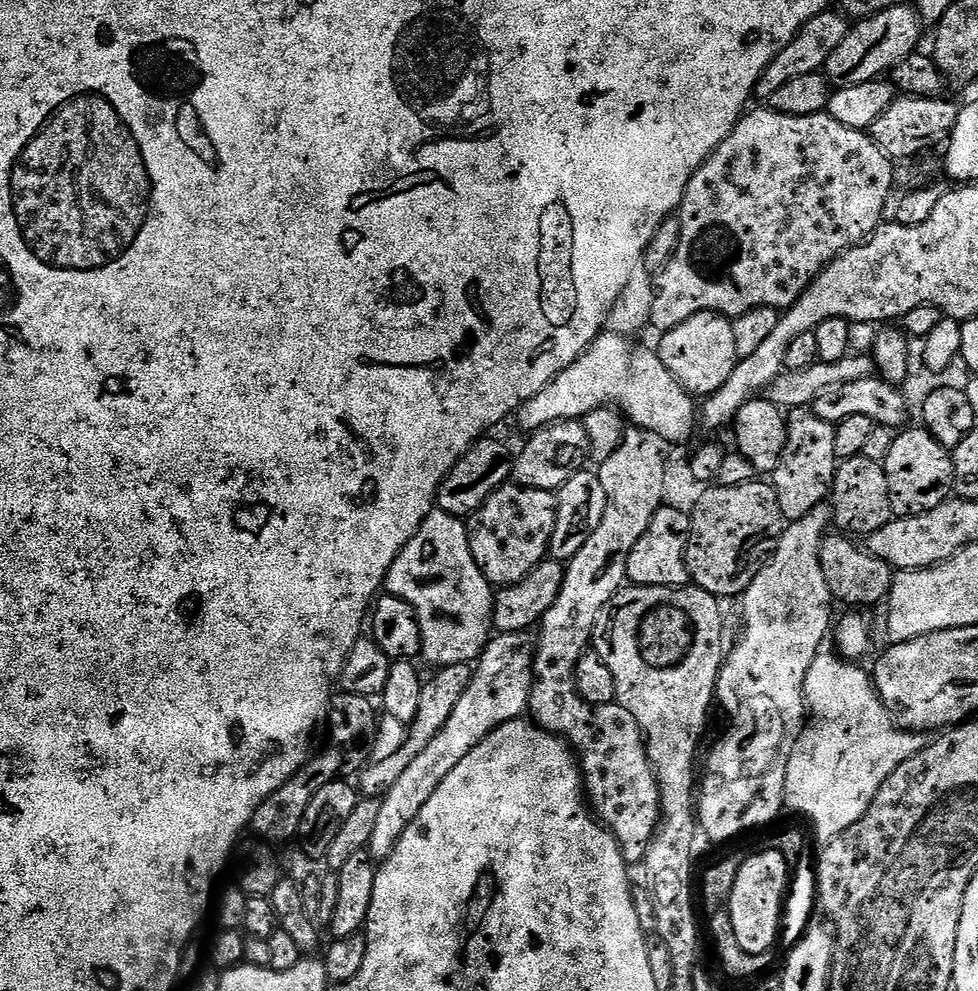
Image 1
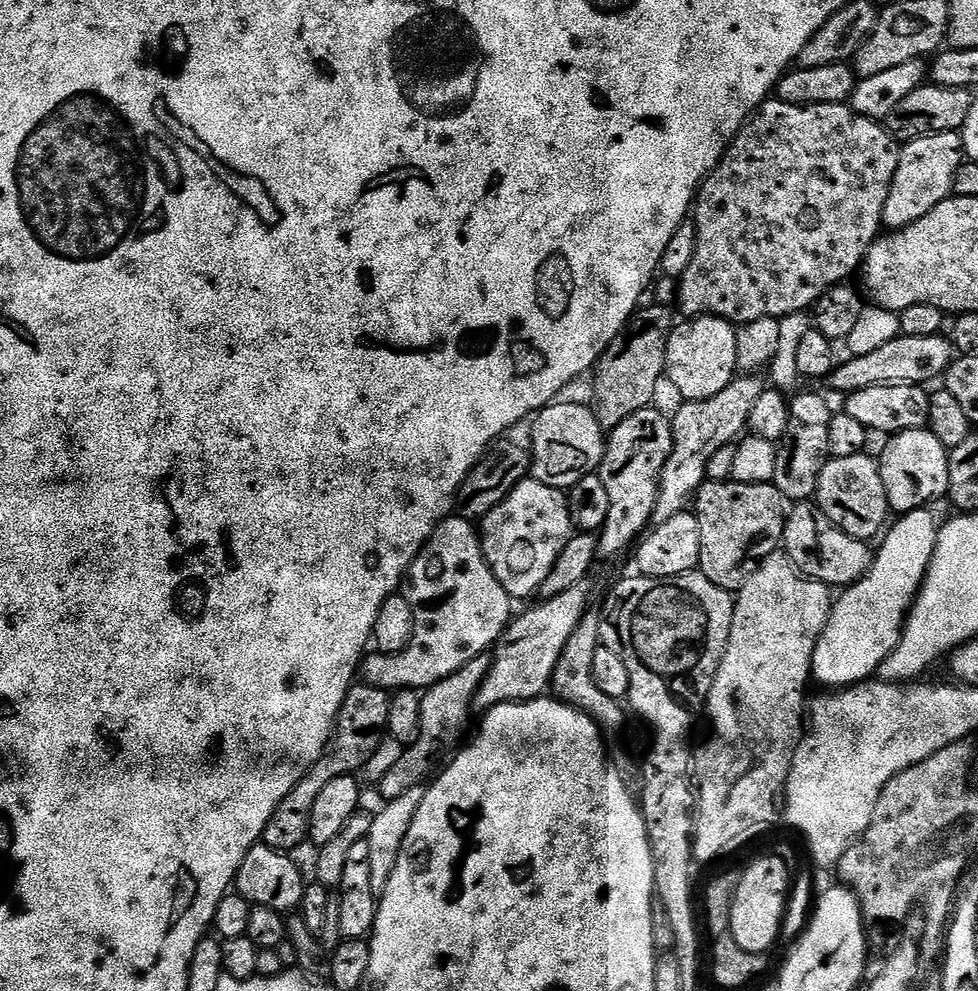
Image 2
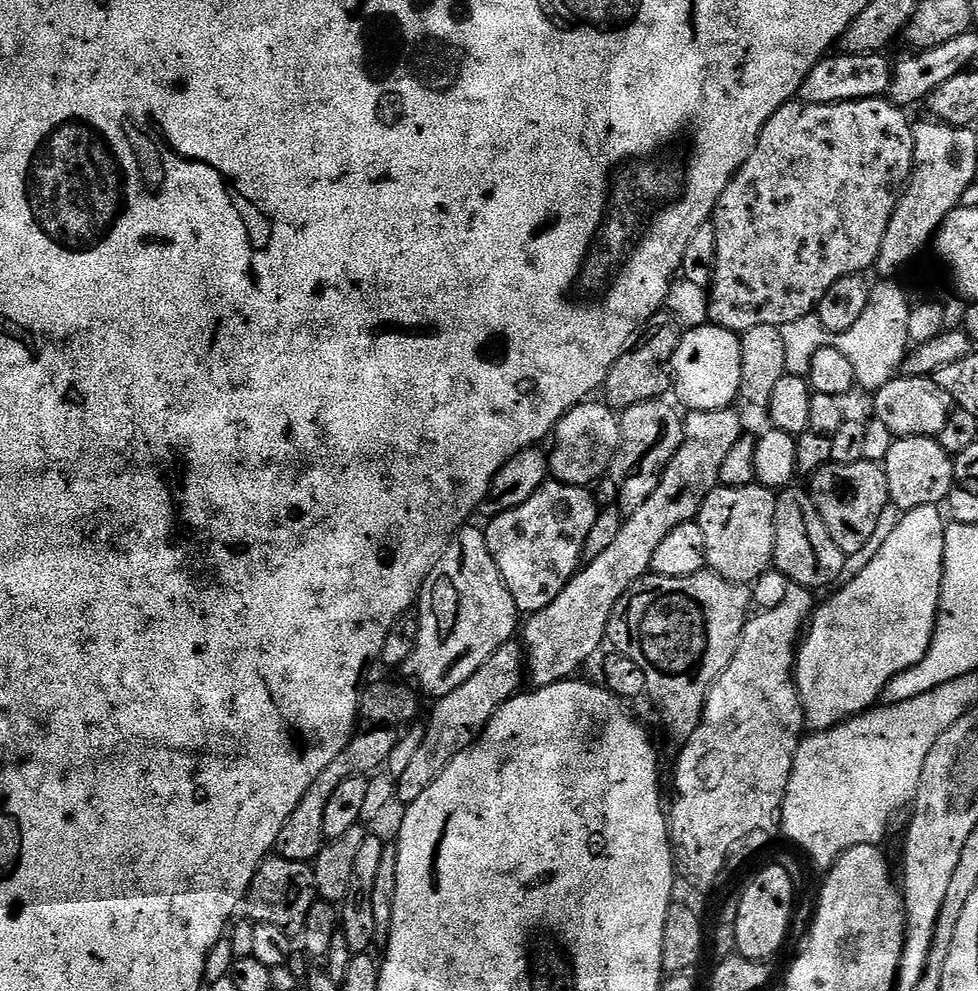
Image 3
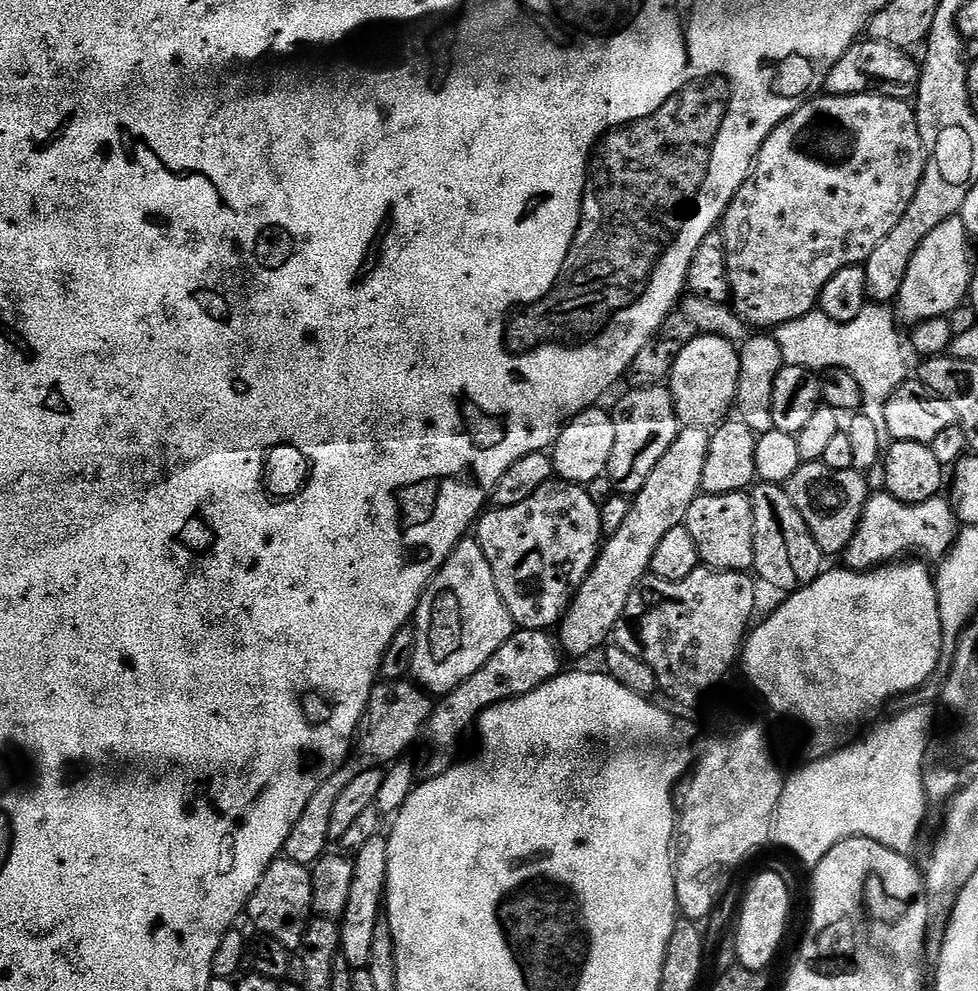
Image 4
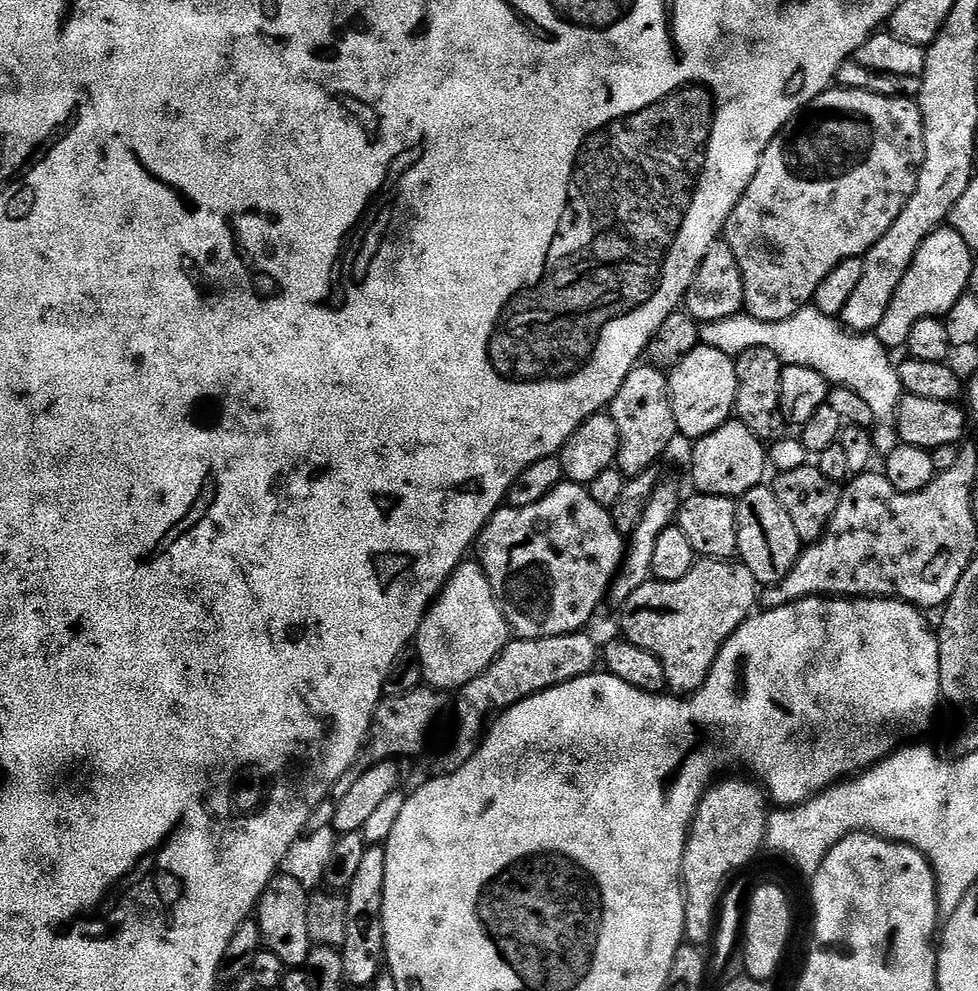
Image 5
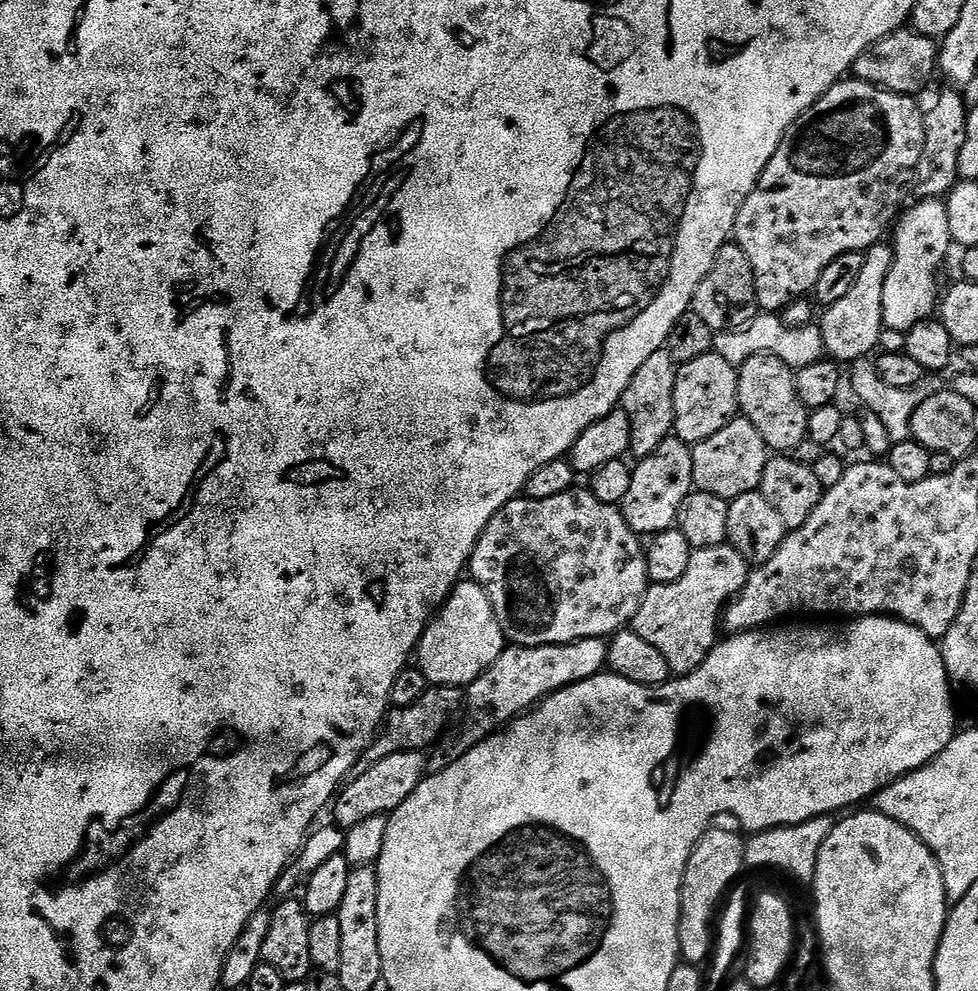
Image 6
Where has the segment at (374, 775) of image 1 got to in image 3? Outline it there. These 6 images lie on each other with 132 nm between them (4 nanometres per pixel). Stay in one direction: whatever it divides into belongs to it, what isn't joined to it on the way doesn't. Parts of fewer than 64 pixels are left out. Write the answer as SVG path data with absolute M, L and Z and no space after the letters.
M515 639L507 640L502 646L498 646L498 650L494 650L494 654L489 658L481 668L474 670L474 674L470 674L470 678L466 678L466 682L462 682L462 686L458 686L454 690L450 690L450 694L439 697L435 701L436 704L432 708L432 717L428 720L428 729L423 729L420 737L420 745L418 751L414 753L414 758L410 758L410 762L406 765L406 770L402 770L402 774L395 777L394 780L394 796L397 801L401 800L401 805L407 806L412 804L418 798L422 798L422 794L426 794L426 790L432 783L439 778L442 770L453 758L464 748L470 747L476 737L484 731L484 727L490 722L490 718L502 707L507 700L512 699L521 691L520 683L526 680L526 653Z

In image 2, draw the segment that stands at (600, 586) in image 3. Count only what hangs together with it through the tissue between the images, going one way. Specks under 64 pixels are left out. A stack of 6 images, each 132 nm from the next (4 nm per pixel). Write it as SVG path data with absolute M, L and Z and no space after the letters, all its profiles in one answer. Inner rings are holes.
M744 374L733 380L730 386L726 386L726 390L714 394L714 398L681 403L676 416L671 417L672 453L670 458L666 458L666 466L660 475L660 493L651 521L653 525L670 522L670 518L678 513L689 511L700 487L708 480L710 458L714 458L718 450L739 441L748 428L748 419L754 405L766 391L766 384L760 378L756 374ZM587 583L573 586L571 590L566 590L566 594L558 594L558 598L537 603L537 608L532 608L529 612L522 613L521 616L519 613L509 623L508 627L504 629L504 635L495 645L494 659L488 671L486 682L476 695L475 707L477 709L487 710L495 708L497 704L539 700L549 691L552 675L558 666L558 660L562 658L562 652L566 650L566 644L570 642L570 638L578 630L584 615L590 611L588 587Z

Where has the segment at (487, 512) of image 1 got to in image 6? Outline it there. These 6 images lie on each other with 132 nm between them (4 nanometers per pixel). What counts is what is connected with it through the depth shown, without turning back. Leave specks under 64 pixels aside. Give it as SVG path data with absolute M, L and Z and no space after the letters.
M573 486L562 494L557 494L554 498L538 498L529 500L527 498L517 498L511 500L486 526L486 530L478 538L476 549L472 552L470 561L470 576L476 583L486 590L490 602L494 606L494 614L500 623L500 629L504 631L505 637L513 645L521 648L533 648L543 644L569 644L575 640L585 640L586 638L611 638L617 632L627 629L631 625L632 619L636 617L636 612L640 609L640 603L644 600L644 594L650 587L648 578L648 558L645 545L641 537L626 522L623 511L617 505L598 502L594 494L587 487Z

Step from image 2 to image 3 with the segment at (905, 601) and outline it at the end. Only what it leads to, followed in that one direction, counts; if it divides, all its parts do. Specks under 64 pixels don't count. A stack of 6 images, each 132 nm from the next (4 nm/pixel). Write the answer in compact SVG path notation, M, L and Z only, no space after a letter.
M931 504L903 513L892 533L879 541L880 549L873 554L872 561L841 592L834 593L813 611L797 647L794 665L796 690L809 729L820 730L868 711L883 697L886 682L926 658L934 638L944 577L946 516L944 520L940 511Z

